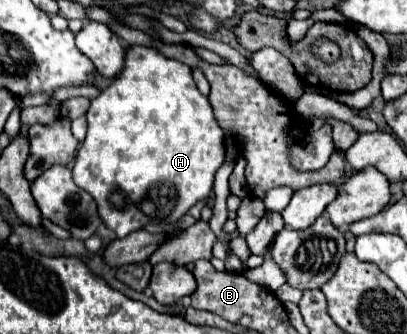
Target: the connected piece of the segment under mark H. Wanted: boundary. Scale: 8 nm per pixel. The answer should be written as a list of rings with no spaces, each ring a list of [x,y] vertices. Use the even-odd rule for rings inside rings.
[[[132,46],[128,48],[126,52],[126,62],[124,62],[124,70],[120,72],[120,76],[100,92],[100,96],[96,96],[94,100],[90,100],[90,108],[86,112],[86,118],[88,118],[88,134],[86,134],[86,140],[82,142],[78,154],[76,154],[76,160],[74,160],[74,182],[86,190],[88,194],[92,194],[92,198],[96,200],[96,210],[104,222],[104,226],[108,230],[112,230],[118,238],[124,238],[128,236],[130,232],[136,232],[136,230],[142,230],[148,226],[148,220],[152,226],[168,226],[168,224],[174,224],[176,220],[180,220],[194,204],[202,202],[202,200],[208,200],[210,194],[212,194],[212,186],[214,186],[214,176],[216,176],[216,170],[224,164],[224,130],[218,126],[214,114],[212,114],[212,106],[208,102],[206,96],[202,96],[192,80],[192,70],[182,64],[182,62],[176,62],[176,60],[170,60],[166,56],[162,56],[158,50],[154,48],[148,48],[148,46]]]

